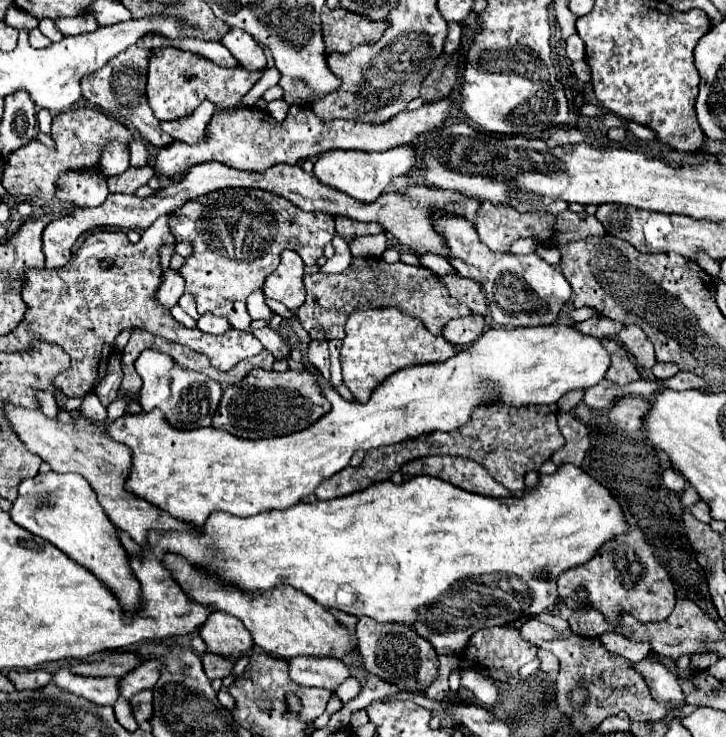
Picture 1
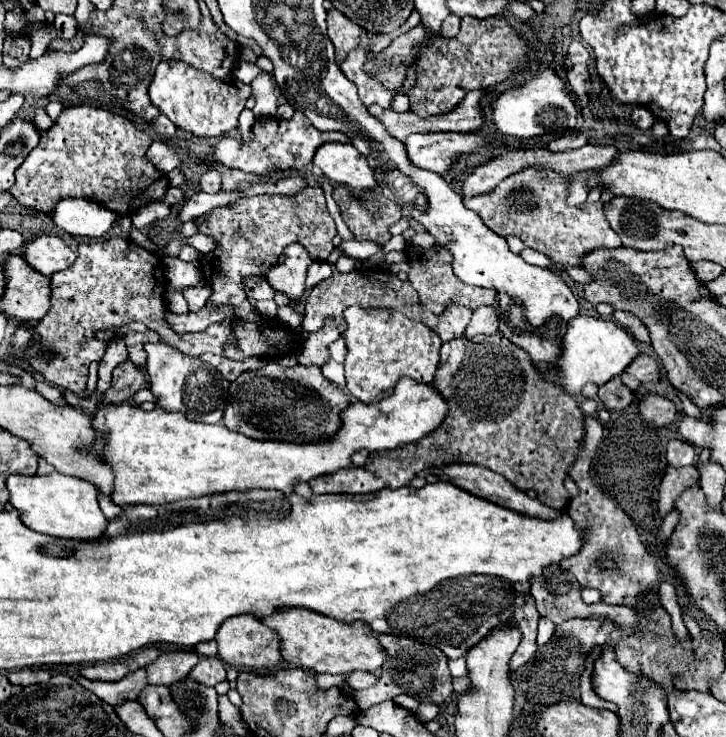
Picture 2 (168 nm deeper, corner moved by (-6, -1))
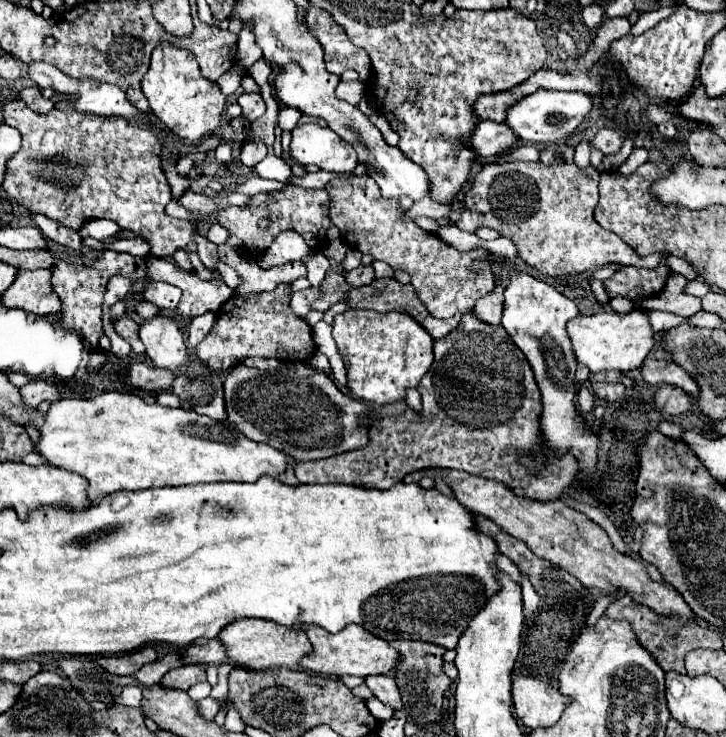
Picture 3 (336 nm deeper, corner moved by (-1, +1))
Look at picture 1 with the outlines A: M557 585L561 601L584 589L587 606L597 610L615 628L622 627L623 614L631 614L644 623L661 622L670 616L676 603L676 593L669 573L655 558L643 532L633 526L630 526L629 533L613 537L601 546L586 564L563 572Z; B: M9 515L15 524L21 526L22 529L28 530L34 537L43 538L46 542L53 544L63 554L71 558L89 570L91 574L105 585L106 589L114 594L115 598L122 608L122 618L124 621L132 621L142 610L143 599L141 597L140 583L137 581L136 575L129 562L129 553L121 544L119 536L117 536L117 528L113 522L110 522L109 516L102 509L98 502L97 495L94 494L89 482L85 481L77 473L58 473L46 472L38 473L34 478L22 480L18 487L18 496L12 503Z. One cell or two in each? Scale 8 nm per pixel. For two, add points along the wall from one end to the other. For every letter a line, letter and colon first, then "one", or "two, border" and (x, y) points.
A: one
B: one

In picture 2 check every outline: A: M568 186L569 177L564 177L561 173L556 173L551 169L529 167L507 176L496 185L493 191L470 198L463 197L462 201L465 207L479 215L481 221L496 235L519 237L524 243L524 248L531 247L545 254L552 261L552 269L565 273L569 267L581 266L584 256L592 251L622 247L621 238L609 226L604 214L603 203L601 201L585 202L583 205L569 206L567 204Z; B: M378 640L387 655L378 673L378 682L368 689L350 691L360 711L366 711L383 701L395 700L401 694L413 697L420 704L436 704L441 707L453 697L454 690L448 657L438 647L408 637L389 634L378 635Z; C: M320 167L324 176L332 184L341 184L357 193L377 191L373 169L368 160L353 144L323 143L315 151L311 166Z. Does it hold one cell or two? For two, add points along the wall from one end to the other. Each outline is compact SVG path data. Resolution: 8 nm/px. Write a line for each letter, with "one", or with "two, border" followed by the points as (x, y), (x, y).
A: one
B: one
C: one

